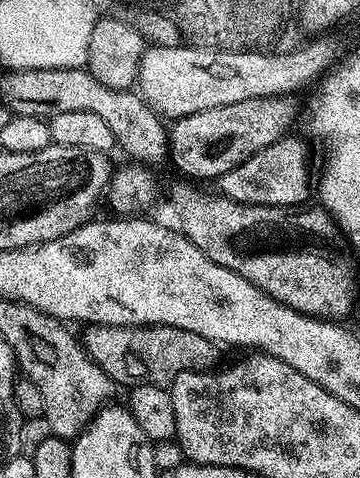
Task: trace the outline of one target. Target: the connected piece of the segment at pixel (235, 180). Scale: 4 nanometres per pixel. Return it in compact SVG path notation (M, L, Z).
M284 136L279 142L263 147L255 155L225 172L213 182L222 197L233 202L254 206L286 206L299 208L307 198L307 150L292 136Z

